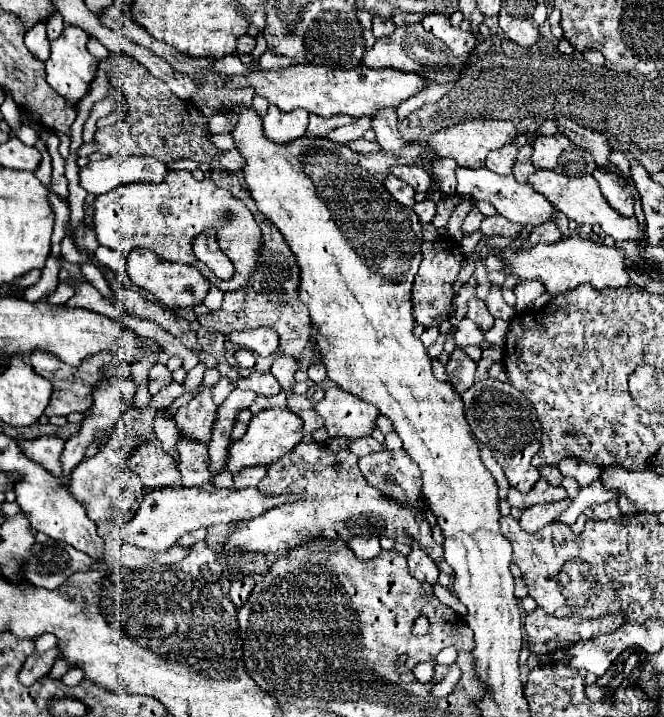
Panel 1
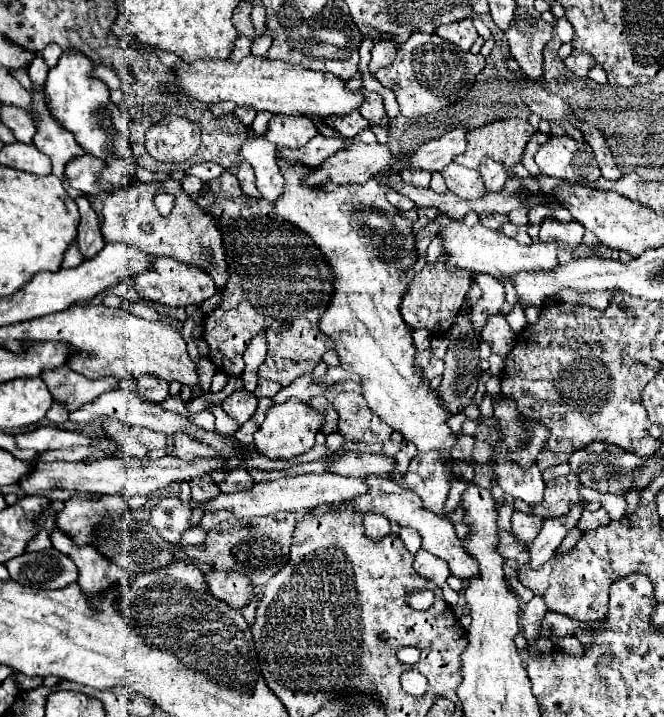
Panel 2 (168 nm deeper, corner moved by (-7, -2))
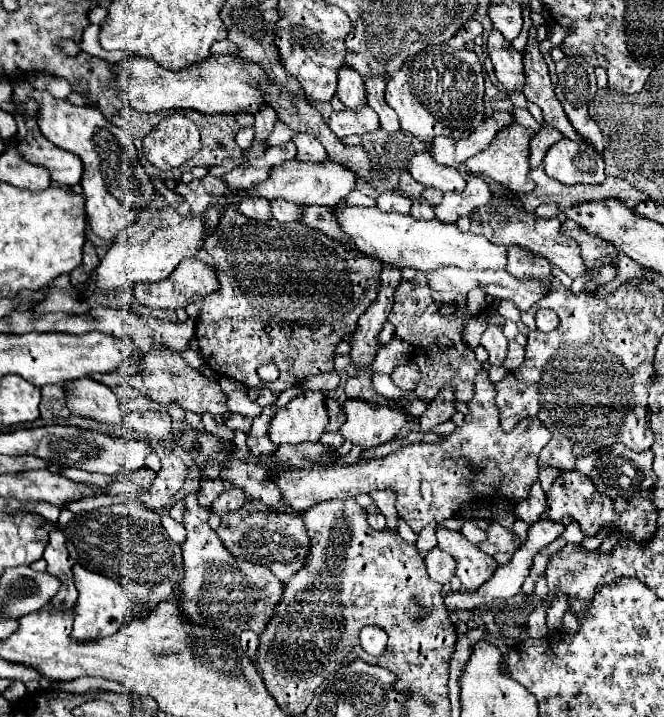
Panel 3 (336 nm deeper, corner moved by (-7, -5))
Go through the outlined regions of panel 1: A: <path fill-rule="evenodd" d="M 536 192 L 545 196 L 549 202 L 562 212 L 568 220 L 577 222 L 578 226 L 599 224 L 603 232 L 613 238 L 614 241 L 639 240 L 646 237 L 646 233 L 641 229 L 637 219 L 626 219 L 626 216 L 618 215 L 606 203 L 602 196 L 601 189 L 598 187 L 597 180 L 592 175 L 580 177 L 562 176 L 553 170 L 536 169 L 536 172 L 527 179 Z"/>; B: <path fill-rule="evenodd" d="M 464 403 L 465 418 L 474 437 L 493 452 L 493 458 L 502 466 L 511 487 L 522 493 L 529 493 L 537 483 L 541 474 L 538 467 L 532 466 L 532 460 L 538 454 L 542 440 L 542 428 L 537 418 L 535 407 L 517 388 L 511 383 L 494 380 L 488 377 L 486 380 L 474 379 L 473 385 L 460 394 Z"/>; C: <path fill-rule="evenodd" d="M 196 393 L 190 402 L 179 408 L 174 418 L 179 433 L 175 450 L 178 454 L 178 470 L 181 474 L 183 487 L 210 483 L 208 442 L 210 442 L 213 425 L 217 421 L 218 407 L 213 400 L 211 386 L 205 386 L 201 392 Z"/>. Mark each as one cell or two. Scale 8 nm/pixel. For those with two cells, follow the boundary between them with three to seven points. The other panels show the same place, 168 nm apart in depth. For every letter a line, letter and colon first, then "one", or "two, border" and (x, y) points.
A: one
B: one
C: two, border (179, 434), (184, 435), (188, 439), (200, 439), (207, 445)

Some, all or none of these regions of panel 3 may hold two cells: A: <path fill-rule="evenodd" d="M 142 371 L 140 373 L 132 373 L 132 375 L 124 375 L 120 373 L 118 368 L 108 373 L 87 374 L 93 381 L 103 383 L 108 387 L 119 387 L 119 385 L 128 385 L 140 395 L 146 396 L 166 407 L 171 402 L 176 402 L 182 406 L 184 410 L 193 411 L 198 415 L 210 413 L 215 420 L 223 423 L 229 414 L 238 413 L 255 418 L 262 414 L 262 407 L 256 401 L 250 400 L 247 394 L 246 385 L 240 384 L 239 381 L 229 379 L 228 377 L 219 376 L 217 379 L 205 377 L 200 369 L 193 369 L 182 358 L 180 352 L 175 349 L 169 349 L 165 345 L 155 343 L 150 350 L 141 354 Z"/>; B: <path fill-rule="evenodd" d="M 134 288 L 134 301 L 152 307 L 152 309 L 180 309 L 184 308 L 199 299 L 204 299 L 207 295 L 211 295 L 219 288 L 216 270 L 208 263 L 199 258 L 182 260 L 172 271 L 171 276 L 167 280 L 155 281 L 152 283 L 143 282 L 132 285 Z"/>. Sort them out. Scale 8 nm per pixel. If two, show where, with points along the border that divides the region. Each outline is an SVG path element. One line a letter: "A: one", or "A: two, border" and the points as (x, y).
A: two, border (217, 378), (217, 383), (226, 398), (226, 407), (231, 412)
B: one

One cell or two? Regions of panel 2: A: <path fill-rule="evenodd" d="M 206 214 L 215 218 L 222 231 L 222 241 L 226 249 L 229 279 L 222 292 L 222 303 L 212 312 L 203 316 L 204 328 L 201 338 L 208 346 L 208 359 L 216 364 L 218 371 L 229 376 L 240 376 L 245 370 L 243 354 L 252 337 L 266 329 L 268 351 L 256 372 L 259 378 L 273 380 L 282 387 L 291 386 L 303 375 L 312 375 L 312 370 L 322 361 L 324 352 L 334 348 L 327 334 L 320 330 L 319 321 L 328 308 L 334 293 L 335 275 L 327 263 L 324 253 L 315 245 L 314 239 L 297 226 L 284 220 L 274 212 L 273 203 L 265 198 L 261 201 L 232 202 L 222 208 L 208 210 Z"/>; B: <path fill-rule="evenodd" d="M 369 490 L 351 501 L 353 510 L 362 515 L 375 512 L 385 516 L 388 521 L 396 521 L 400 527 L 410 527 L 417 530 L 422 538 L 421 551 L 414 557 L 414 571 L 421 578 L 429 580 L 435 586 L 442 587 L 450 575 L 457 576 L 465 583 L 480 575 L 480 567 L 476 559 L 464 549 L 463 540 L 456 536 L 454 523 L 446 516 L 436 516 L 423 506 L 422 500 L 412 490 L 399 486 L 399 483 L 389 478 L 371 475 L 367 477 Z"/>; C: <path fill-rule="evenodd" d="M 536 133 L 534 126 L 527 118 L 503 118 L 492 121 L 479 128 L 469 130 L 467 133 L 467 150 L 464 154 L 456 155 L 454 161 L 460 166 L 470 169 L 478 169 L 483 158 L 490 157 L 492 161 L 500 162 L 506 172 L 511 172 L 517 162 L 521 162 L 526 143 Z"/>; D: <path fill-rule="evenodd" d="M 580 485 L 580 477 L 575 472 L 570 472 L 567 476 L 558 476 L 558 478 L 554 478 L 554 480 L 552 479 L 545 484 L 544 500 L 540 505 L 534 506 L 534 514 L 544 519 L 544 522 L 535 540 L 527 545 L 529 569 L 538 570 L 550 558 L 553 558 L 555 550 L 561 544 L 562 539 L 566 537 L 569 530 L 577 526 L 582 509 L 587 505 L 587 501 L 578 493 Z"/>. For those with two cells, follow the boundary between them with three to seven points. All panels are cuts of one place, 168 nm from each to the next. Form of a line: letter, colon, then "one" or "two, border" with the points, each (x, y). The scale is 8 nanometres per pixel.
A: one
B: two, border (422, 550), (429, 551), (443, 559), (449, 567), (451, 574)
C: one
D: two, border (583, 507), (580, 504), (575, 504), (570, 508), (569, 512), (562, 516), (544, 519)

